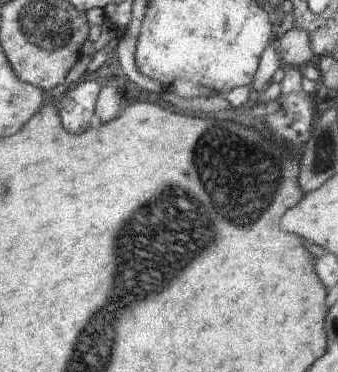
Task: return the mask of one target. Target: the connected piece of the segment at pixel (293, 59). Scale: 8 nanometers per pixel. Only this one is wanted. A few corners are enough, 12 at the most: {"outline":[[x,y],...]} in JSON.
{"outline":[[294,27],[278,42],[282,65],[316,58],[308,34]]}

